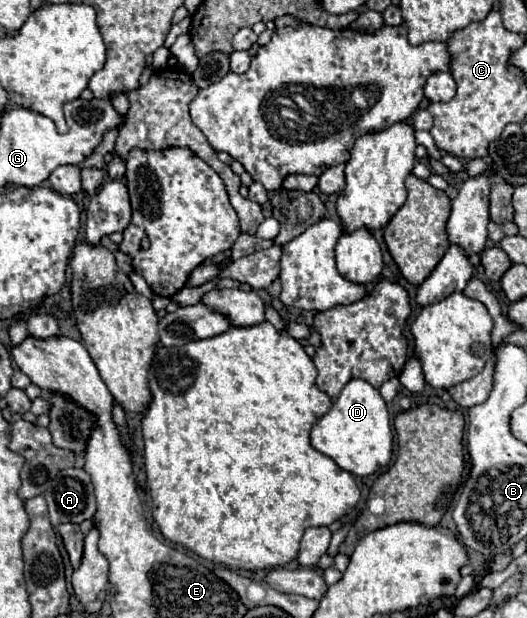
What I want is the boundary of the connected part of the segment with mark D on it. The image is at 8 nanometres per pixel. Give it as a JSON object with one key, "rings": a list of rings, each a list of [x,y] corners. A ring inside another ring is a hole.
{"rings":[[[350,379],[340,391],[332,409],[314,425],[310,439],[314,449],[334,459],[338,467],[350,471],[352,475],[366,477],[388,465],[392,459],[394,439],[390,429],[390,415],[380,391],[364,379]]]}

